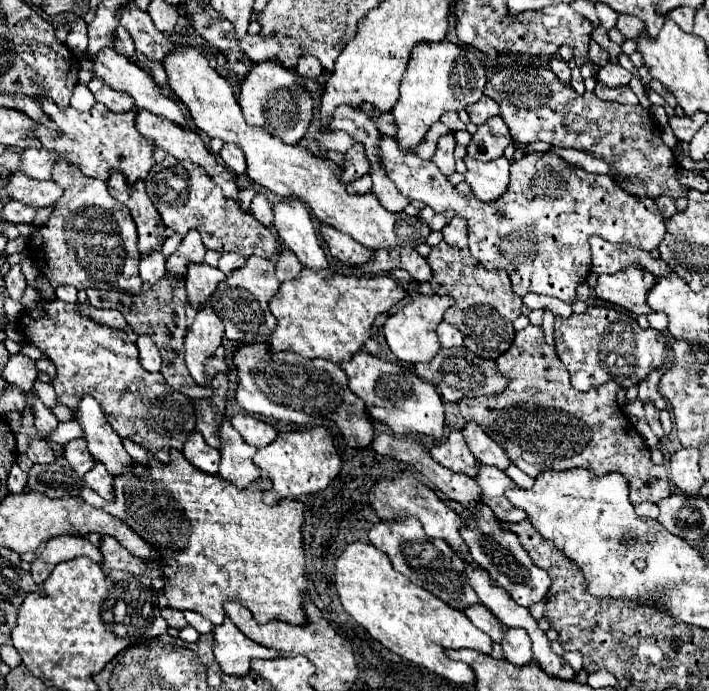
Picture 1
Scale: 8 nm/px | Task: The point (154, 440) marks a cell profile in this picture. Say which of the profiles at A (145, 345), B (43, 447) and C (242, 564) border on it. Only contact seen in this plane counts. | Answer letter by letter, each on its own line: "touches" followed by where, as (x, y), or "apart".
A: touches (140, 362)
B: apart
C: touches (169, 456)

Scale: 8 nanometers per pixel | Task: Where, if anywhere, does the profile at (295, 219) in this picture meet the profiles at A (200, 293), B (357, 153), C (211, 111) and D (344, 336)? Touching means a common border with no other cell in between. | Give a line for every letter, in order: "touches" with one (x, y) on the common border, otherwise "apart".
A: apart
B: apart
C: touches (301, 202)
D: touches (316, 268)

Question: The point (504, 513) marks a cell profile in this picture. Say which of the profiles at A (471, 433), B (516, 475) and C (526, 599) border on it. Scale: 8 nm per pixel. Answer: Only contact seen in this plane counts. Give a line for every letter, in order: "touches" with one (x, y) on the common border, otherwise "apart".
A: touches (492, 465)
B: touches (510, 478)
C: touches (491, 510)

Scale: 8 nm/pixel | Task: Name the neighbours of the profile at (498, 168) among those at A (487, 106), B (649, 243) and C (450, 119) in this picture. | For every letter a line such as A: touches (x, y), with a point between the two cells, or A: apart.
A: apart
B: touches (501, 195)
C: apart

